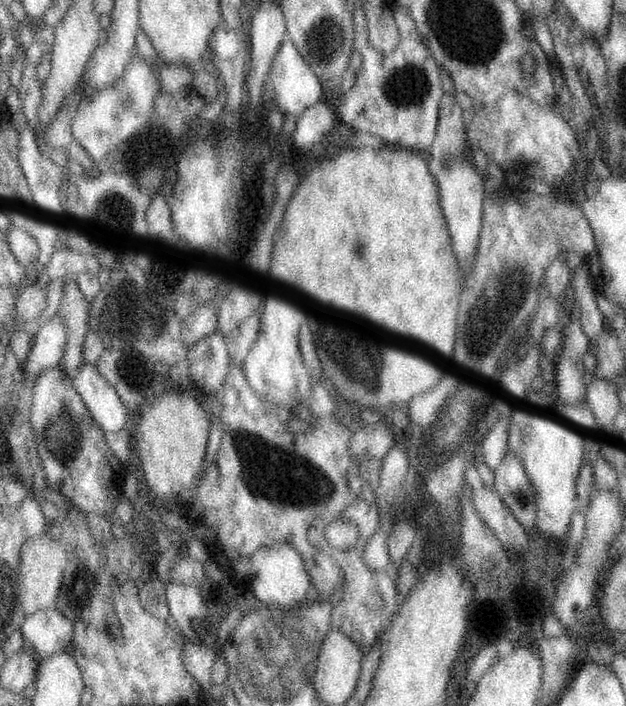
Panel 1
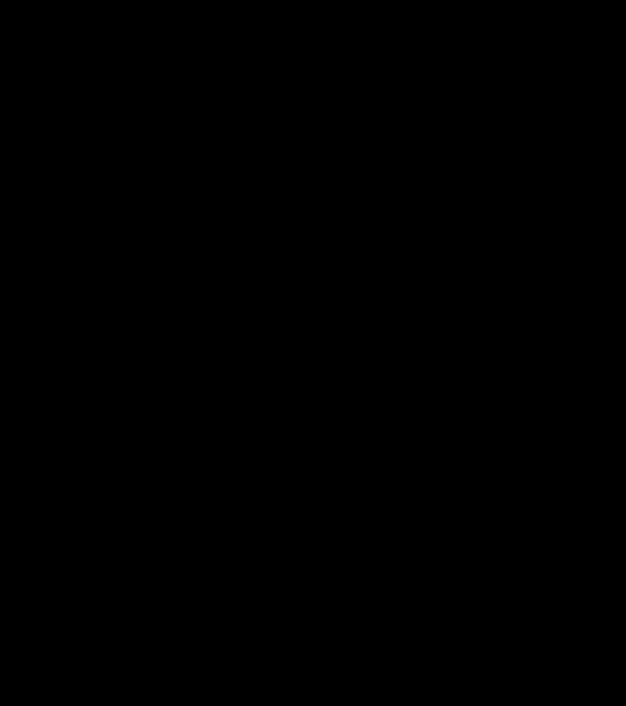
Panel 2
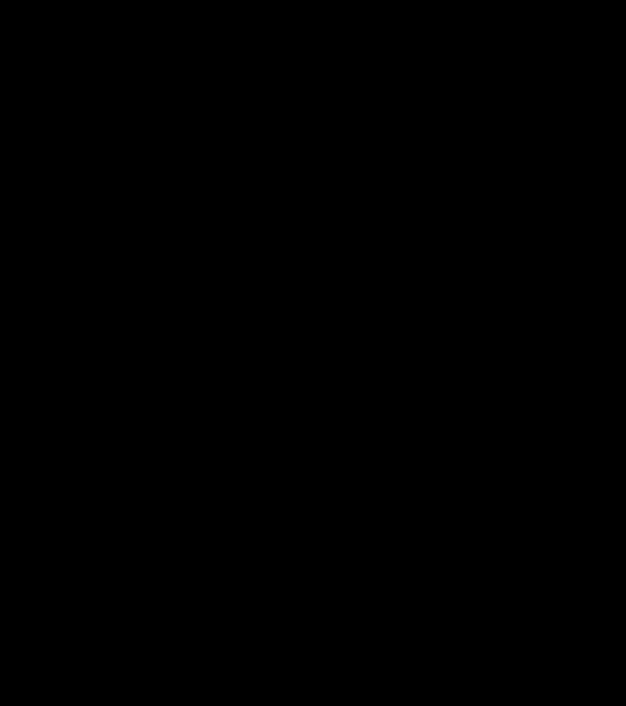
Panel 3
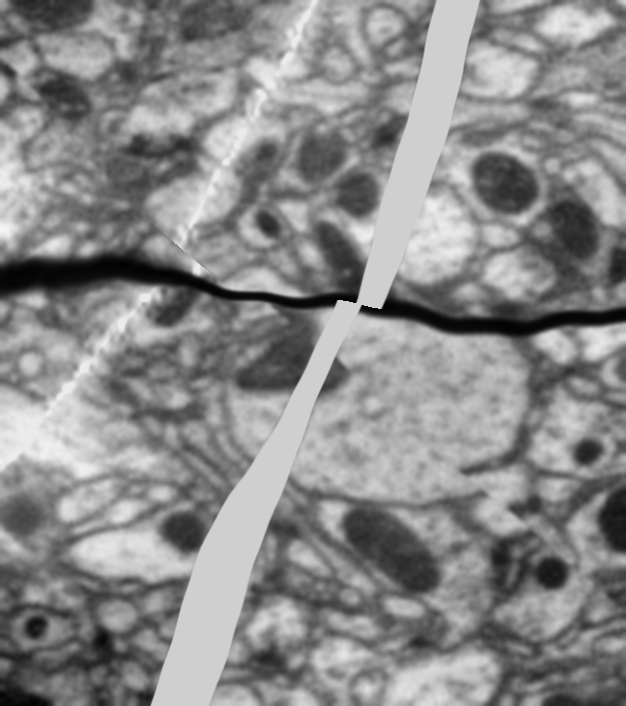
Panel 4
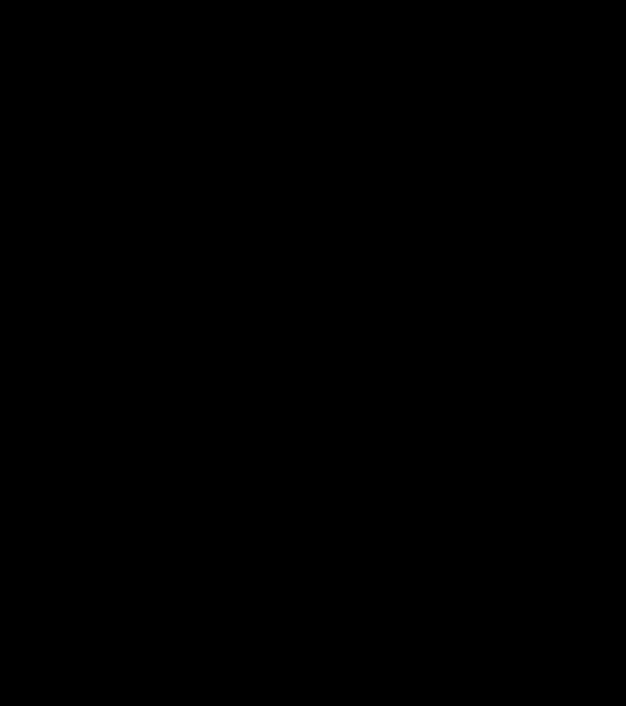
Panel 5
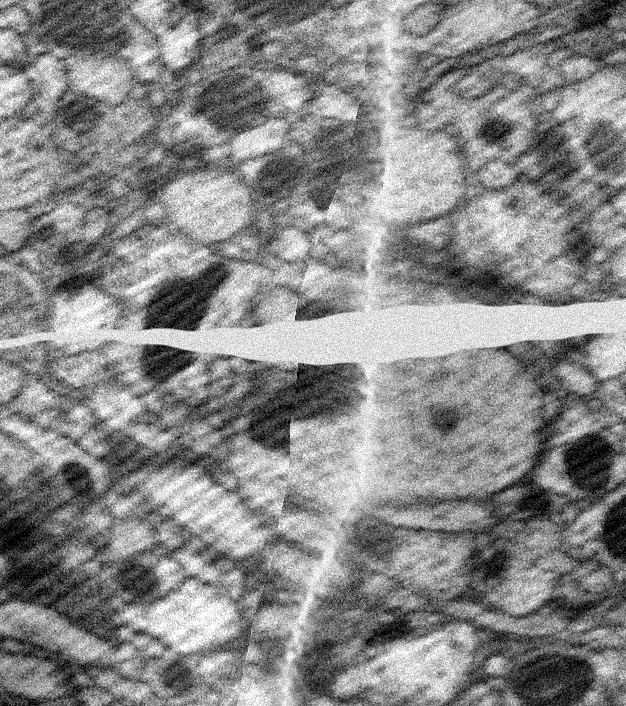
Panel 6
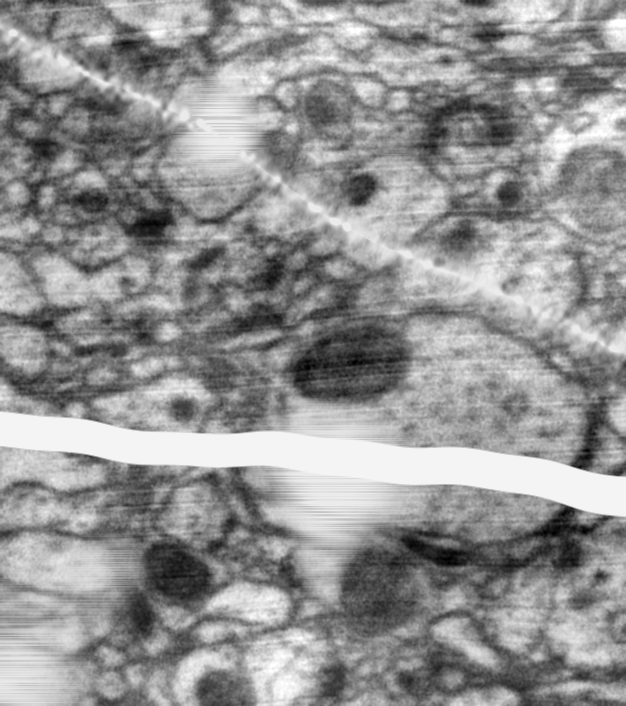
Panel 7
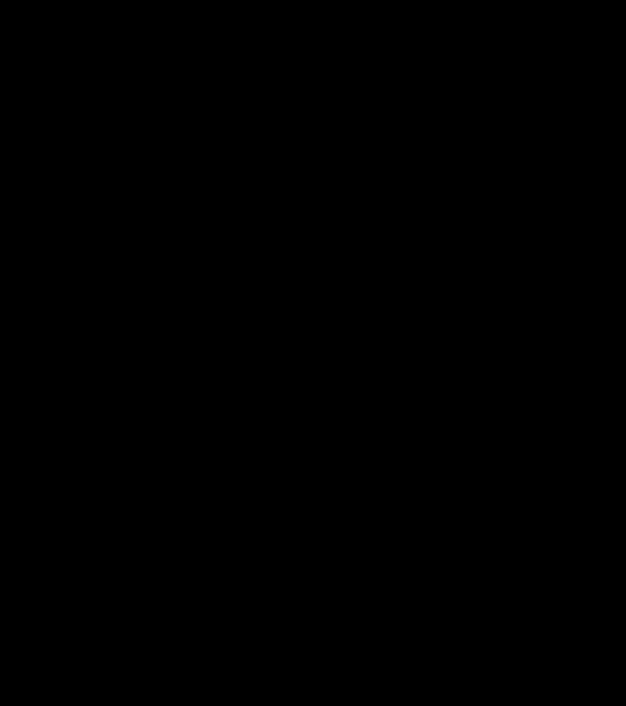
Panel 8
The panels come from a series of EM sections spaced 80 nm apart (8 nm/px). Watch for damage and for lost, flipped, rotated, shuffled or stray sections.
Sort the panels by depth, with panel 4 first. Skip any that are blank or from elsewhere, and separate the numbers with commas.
4, 1, 6, 7

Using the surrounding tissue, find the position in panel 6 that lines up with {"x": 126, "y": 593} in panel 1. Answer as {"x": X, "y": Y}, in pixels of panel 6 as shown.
{"x": 76, "y": 164}

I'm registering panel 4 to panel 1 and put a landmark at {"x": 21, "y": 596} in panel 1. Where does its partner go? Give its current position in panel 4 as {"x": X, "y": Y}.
{"x": 56, "y": 34}

